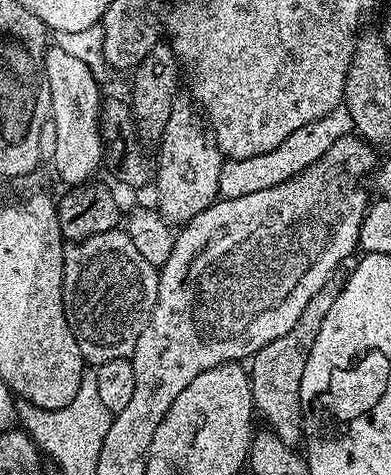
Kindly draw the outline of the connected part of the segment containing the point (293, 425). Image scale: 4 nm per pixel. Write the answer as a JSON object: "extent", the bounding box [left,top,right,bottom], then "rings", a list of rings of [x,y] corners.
{"extent":[250,254,358,444],"rings":[[[355,254],[343,259],[334,269],[330,281],[310,297],[310,305],[302,309],[302,317],[298,317],[298,325],[290,329],[290,333],[278,337],[278,341],[270,341],[258,349],[258,353],[250,360],[250,378],[252,381],[252,402],[255,410],[265,419],[267,426],[275,431],[286,443],[299,444],[302,439],[302,373],[306,369],[306,357],[310,357],[310,349],[314,349],[314,341],[318,341],[318,333],[322,329],[322,321],[326,321],[326,313],[338,301],[338,293],[346,285],[346,281],[354,273],[358,259]]]}

